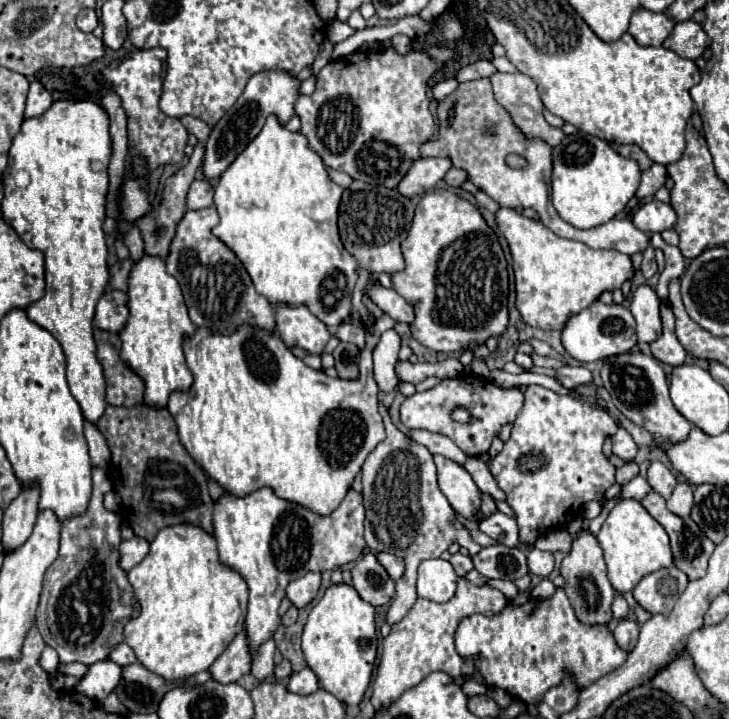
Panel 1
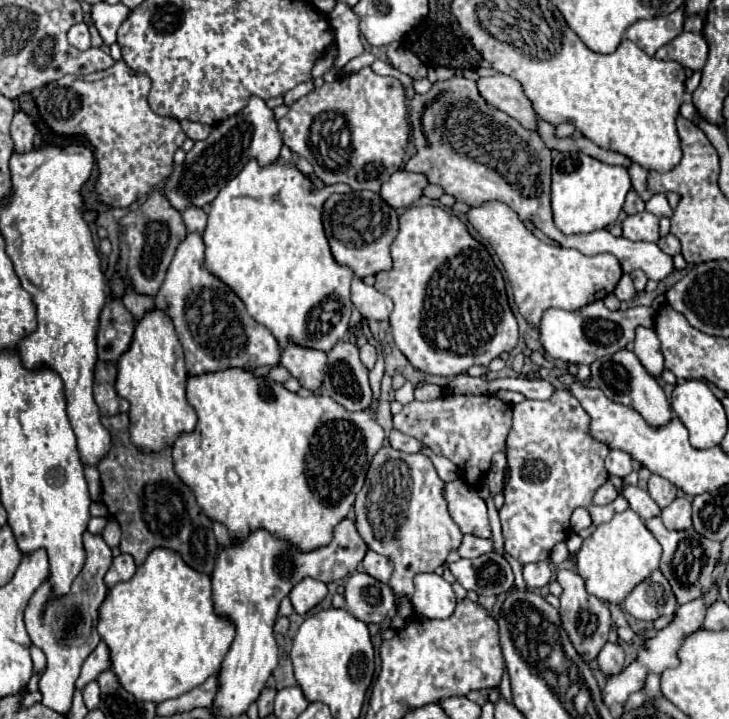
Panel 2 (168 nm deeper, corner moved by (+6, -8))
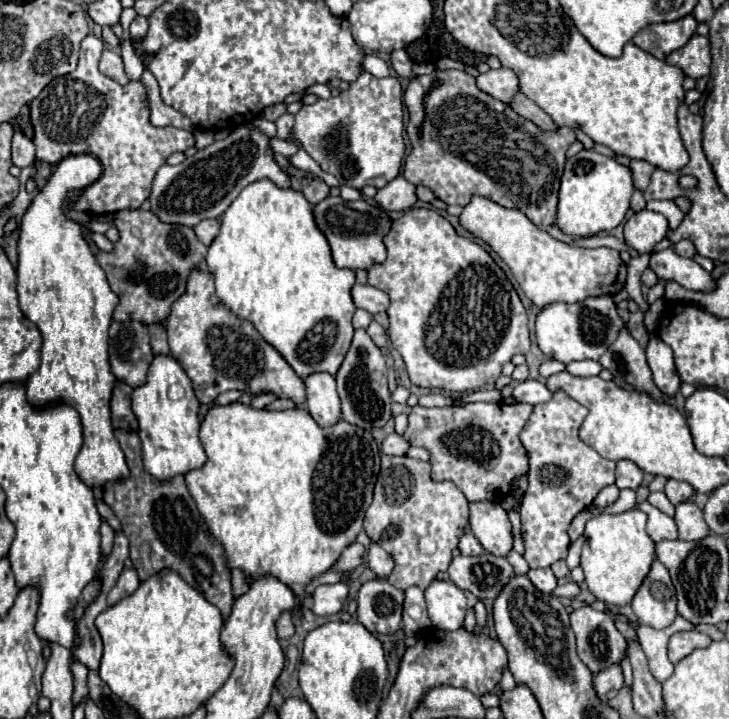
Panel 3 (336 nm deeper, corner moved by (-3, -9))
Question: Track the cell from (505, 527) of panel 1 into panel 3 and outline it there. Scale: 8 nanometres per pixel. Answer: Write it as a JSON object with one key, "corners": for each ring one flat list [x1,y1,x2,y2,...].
{"corners":[[466,532,466,534,460,538,458,550,460,550,464,556,480,556,480,554,484,552,484,548,480,546,480,542,476,540,476,536,474,536,472,532]]}

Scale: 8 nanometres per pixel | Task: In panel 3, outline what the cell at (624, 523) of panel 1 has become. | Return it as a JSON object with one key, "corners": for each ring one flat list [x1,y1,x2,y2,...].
{"corners":[[636,508,622,514,600,512,586,522,584,538,586,542,582,546,580,566,584,570,588,590,608,606,630,604,656,554,656,546,646,534,646,514]]}

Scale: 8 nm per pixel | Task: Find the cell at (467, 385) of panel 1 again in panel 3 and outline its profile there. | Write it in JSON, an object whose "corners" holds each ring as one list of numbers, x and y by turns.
{"corners":[[474,402,462,408,414,406,404,438,410,446,420,446,430,452,428,462,434,482,454,482,468,502,502,502,512,492,514,480,528,472,528,456,520,442,520,432,530,414,530,404]]}

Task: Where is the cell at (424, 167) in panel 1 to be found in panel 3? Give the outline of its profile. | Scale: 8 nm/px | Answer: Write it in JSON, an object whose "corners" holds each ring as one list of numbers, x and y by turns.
{"corners":[[402,176,380,188,374,196,374,200,384,208,384,210,408,210,416,202,414,194,414,184,408,184]]}

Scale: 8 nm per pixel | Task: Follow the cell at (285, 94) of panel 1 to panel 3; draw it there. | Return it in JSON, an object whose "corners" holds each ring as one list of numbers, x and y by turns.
{"corners":[[248,126,236,128,224,140,216,140,204,150,198,150,192,158,186,158,178,166,164,164,152,182,150,210,166,224,182,224,194,228,206,218,218,218,234,202,234,198,252,182,268,178,278,188,290,188,288,174,272,158,270,138]]}

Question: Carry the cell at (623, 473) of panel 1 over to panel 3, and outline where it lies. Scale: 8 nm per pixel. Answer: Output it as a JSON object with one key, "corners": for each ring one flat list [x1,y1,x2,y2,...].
{"corners":[[610,484,598,492,598,496,590,504,590,508,608,508,618,500,618,494,620,494,620,490,614,484]]}

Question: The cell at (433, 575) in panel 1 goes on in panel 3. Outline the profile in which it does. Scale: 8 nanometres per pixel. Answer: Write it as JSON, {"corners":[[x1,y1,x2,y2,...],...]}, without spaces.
{"corners":[[434,580,426,590,426,606,434,628,454,632,464,626,466,596,452,582]]}

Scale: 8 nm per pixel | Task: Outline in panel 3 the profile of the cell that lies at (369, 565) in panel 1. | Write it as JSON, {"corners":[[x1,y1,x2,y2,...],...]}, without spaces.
{"corners":[[376,578,362,584,356,602,356,620,372,634,394,634,400,628,404,592,388,580]]}

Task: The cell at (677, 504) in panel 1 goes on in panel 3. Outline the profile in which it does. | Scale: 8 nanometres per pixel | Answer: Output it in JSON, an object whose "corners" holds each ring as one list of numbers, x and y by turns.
{"corners":[[682,502,676,506,674,522,678,526,680,540,702,540,710,534,708,524,704,522,702,510,694,502]]}

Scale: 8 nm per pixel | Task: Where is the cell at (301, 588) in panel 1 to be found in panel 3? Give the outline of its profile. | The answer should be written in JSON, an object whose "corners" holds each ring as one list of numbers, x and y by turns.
{"corners":[[338,582,338,584,324,584,318,586,312,594,314,598,314,606,312,612,326,616,326,614,336,614,342,610,346,598,348,598,348,584,346,582]]}

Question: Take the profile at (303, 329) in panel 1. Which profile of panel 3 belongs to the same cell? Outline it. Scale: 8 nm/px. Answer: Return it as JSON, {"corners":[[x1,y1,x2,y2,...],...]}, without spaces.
{"corners":[[312,374,304,380,308,400,306,408,318,426,328,428,342,420,340,398,336,392,336,380,328,374]]}

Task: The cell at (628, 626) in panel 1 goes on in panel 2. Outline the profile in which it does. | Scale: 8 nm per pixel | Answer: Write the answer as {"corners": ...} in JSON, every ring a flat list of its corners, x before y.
{"corners":[[607,643,599,657,597,657,601,669,607,673,607,675,613,675,615,671,621,671,623,669,623,663,625,663,625,651,619,643]]}

